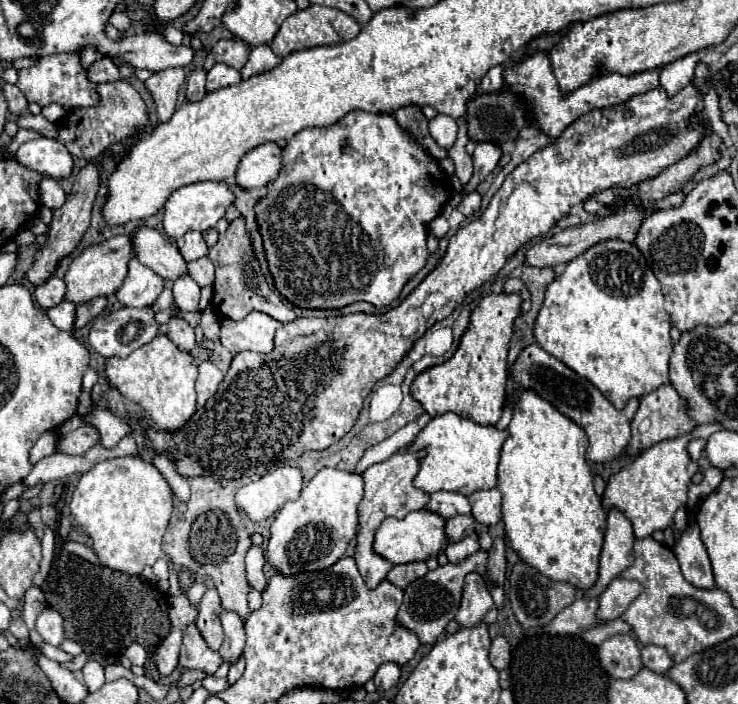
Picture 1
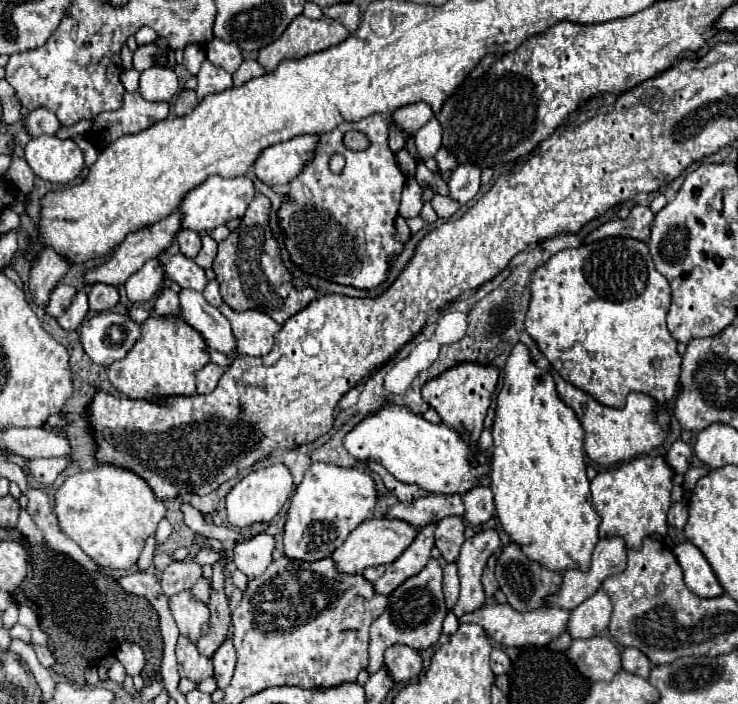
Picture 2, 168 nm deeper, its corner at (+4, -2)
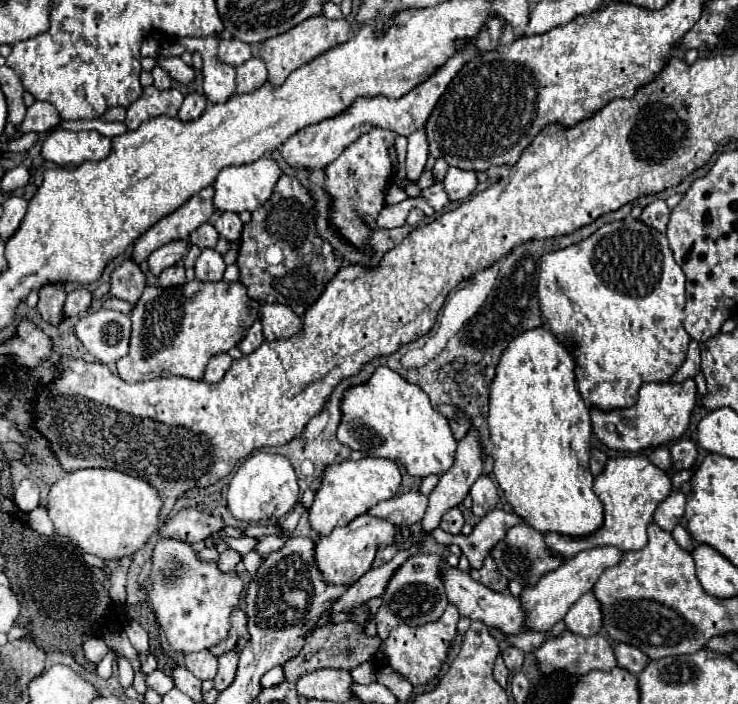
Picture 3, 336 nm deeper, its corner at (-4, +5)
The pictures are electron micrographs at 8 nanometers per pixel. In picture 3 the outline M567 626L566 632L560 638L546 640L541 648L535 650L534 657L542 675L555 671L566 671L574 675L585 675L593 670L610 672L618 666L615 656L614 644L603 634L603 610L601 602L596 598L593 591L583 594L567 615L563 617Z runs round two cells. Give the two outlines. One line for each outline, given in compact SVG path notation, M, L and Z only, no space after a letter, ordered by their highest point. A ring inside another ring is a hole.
M595 593L583 594L563 617L563 622L573 634L586 637L603 634L603 610Z
M567 629L560 638L550 638L550 640L546 640L545 643L541 645L541 648L535 650L534 657L542 675L561 670L580 676L589 674L589 672L593 672L593 670L610 672L613 668L618 666L614 644L605 634L596 634L586 637L580 634L573 634L569 629Z

